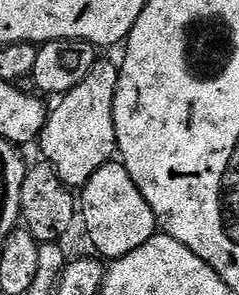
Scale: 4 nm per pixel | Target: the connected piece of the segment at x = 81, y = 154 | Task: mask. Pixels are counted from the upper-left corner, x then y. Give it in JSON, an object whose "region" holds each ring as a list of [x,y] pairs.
{"region":[[[100,58],[96,66],[71,92],[66,93],[53,105],[52,111],[46,117],[46,128],[42,131],[40,145],[45,163],[54,167],[58,177],[71,190],[81,190],[86,187],[88,178],[100,170],[100,166],[111,163],[118,150],[116,138],[116,122],[114,121],[114,103],[118,89],[118,74],[120,68],[106,58]]]}

